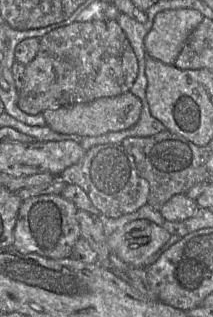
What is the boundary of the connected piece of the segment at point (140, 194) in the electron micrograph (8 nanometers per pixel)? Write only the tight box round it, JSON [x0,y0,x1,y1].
[59,144,149,218]

